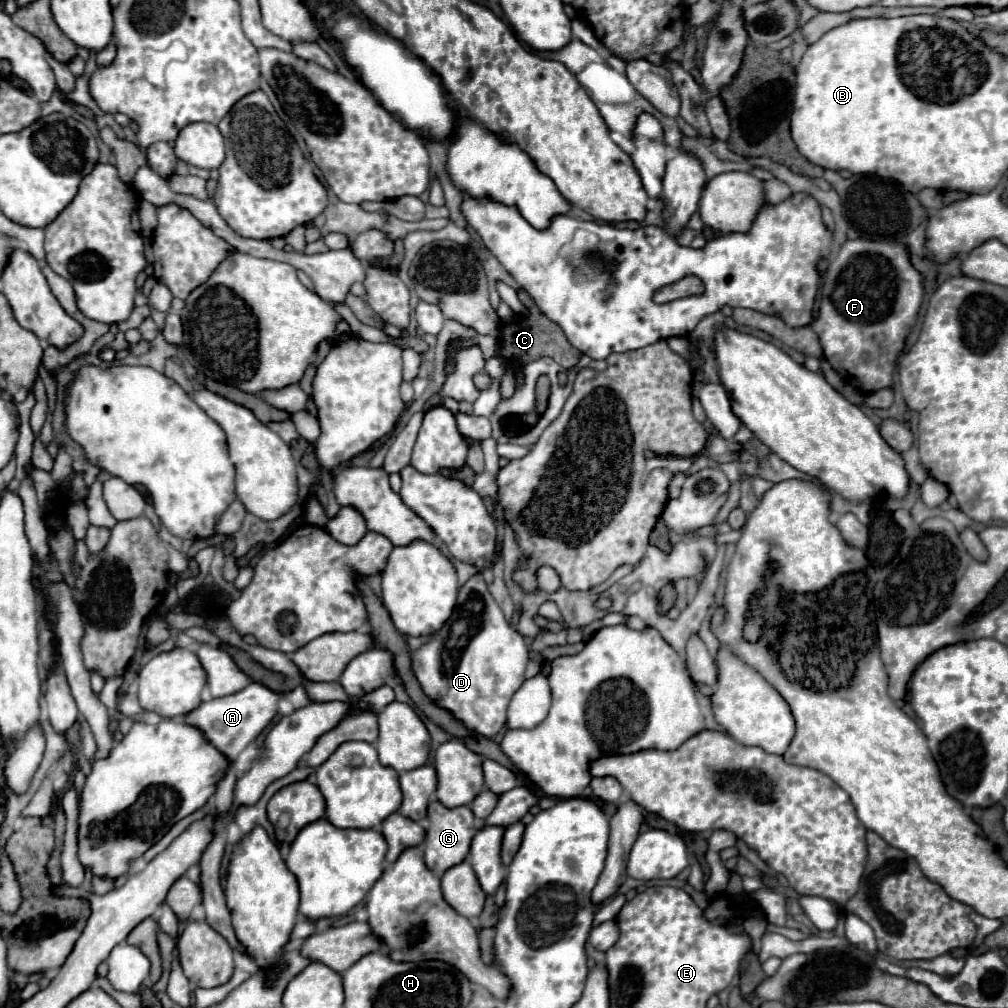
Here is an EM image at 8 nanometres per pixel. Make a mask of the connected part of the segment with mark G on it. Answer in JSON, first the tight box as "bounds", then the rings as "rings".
{"bounds":[424,801,478,875],"rings":[[[430,801],[428,821],[430,821],[430,827],[426,829],[426,839],[424,839],[424,863],[432,873],[442,875],[446,869],[454,867],[456,863],[462,863],[464,857],[468,855],[470,841],[476,833],[476,823],[478,821],[472,815],[470,807],[448,809],[440,801]]]}

